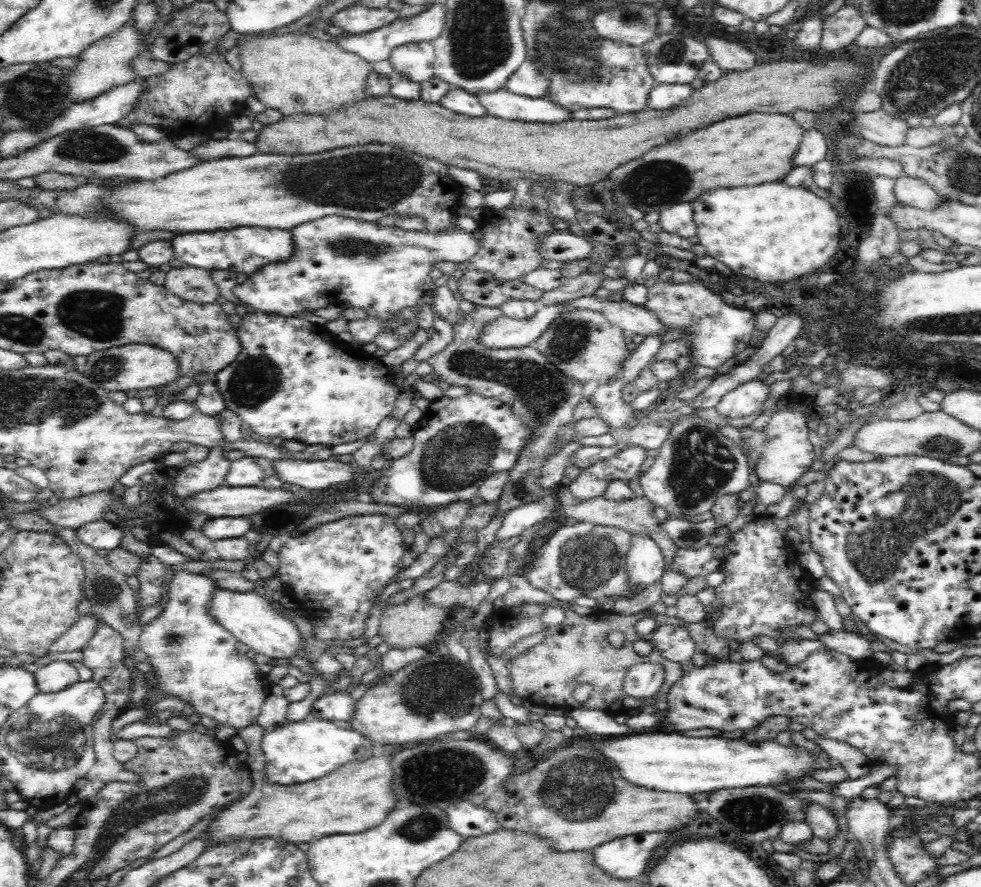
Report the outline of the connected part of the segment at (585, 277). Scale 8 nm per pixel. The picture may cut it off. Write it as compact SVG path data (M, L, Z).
M581 273L580 275L572 278L568 278L564 284L560 284L558 288L554 290L548 290L543 292L543 296L538 300L539 306L554 306L562 303L568 303L569 301L577 300L578 298L593 296L594 290L600 287L600 281L598 281L598 275L596 273Z

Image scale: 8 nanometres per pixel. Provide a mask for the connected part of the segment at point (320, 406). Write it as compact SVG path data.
M248 313L241 317L235 329L240 353L232 363L216 372L213 380L224 399L225 408L240 417L242 425L246 424L246 431L272 439L278 437L329 447L370 437L394 410L398 389L392 369L361 347L341 341L323 325L298 316Z

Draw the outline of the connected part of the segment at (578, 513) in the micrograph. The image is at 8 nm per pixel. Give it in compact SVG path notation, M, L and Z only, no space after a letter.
M559 484L554 489L559 502L559 510L557 516L562 520L576 520L577 522L591 522L591 524L602 524L622 528L630 532L632 536L649 536L657 542L657 546L661 549L661 554L664 558L664 563L672 565L672 558L678 548L676 544L668 537L668 534L661 530L661 526L657 524L657 518L652 512L654 505L648 501L648 498L632 498L632 500L624 500L624 502L616 502L605 499L603 496L580 501L576 499L571 493L568 486Z

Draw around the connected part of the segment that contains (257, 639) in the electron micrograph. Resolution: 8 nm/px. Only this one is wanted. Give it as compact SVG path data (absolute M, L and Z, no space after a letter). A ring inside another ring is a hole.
M214 588L208 604L210 617L216 623L222 624L226 631L237 638L238 643L246 645L258 655L266 654L267 659L290 658L302 646L302 638L296 626L282 618L282 615L272 610L271 604L255 590L234 592L223 588Z

